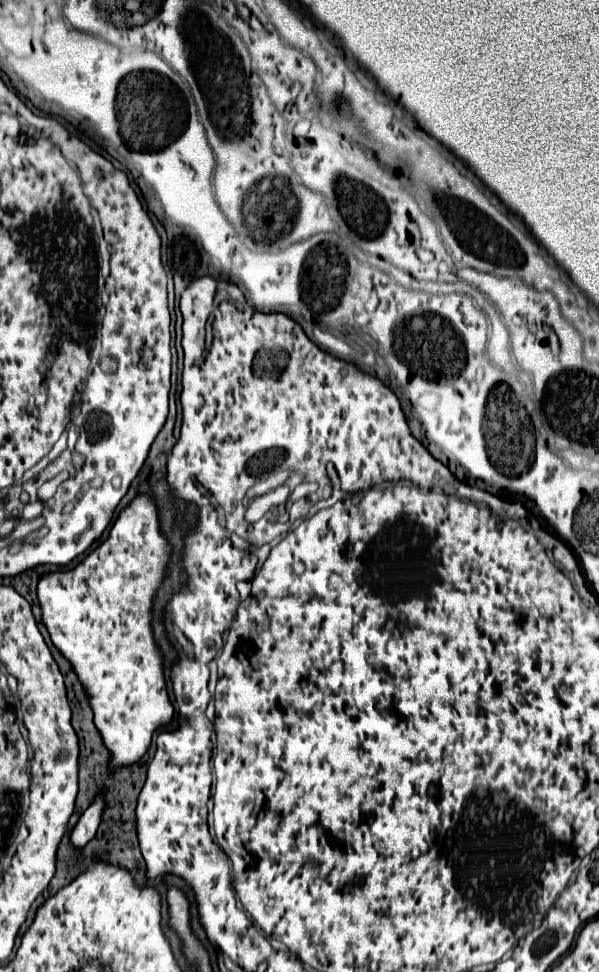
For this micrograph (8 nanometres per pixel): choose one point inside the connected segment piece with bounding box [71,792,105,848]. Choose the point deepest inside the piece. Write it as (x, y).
(88, 823)

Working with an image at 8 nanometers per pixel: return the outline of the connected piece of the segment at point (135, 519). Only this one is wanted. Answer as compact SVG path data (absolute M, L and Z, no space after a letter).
M139 494L119 512L107 540L89 552L81 564L71 570L43 574L37 584L41 620L49 630L51 642L71 662L79 682L85 688L95 726L103 738L103 744L111 752L111 772L137 762L149 750L153 732L159 726L171 724L175 714L163 674L165 658L153 638L151 628L153 602L167 574L171 552L173 546L161 532L159 506L155 498L149 494Z

